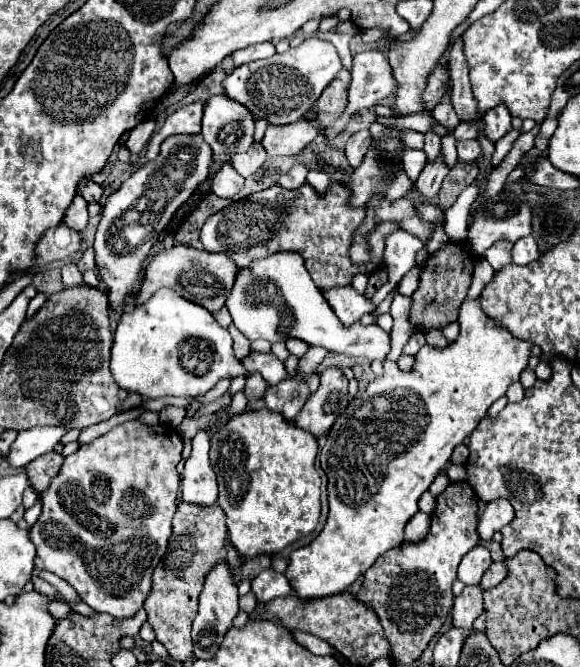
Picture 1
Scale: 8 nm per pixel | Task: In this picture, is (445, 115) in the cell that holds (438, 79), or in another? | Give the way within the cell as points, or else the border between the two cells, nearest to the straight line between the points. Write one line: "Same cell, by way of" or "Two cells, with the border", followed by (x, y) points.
Two cells, with the border (431, 113), (432, 110), (434, 110), (434, 108), (441, 102), (443, 95), (445, 95), (445, 91), (447, 91), (447, 85), (450, 83)

